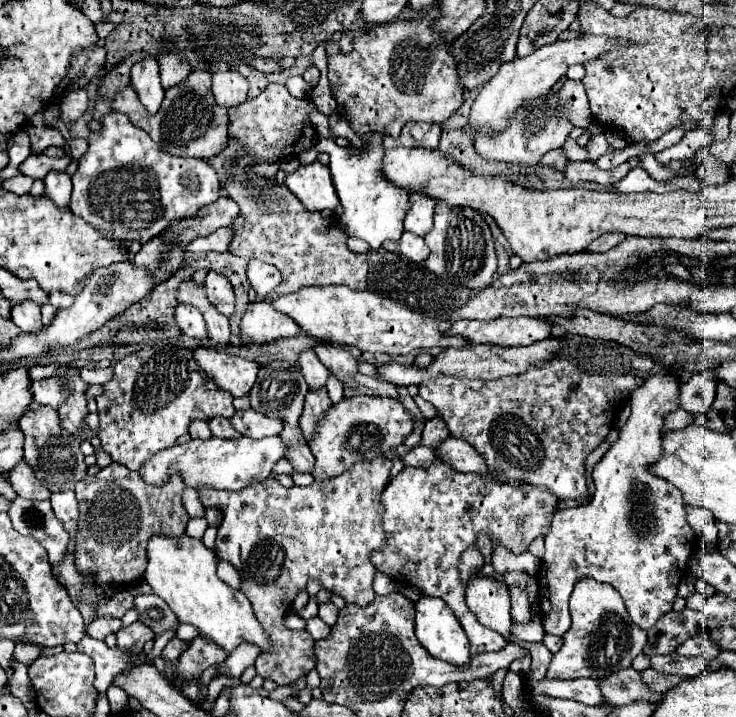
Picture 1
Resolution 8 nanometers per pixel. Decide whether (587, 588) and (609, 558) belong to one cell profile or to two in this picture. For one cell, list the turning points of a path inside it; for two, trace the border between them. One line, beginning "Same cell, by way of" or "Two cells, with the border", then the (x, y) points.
Two cells, with the border (572, 625), (570, 596), (572, 595), (575, 583), (578, 583), (581, 579), (593, 578), (598, 582), (609, 584), (615, 591), (618, 591), (625, 605)

